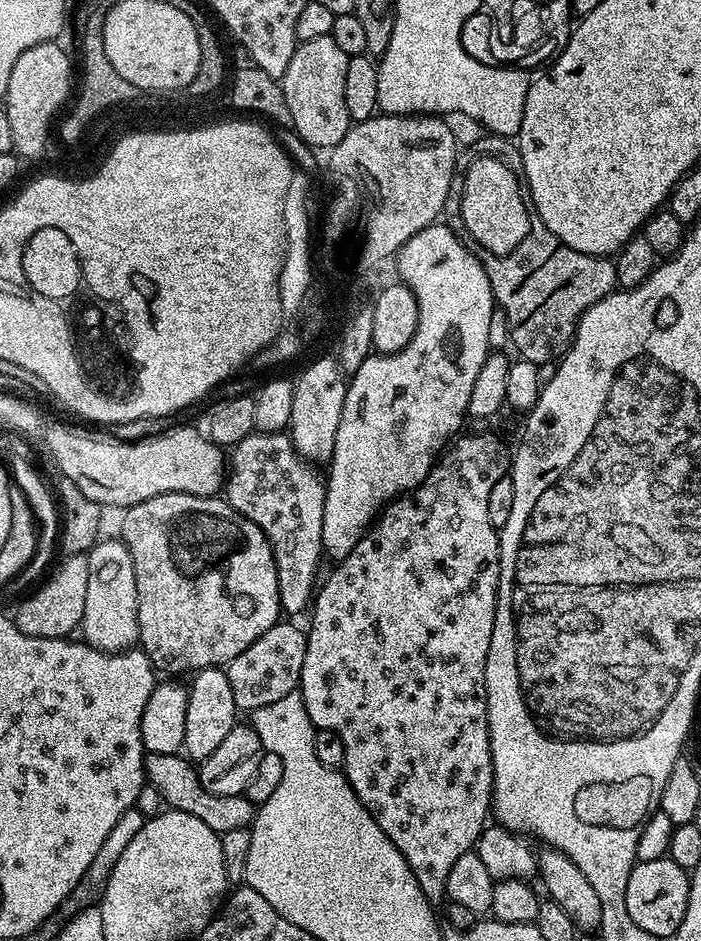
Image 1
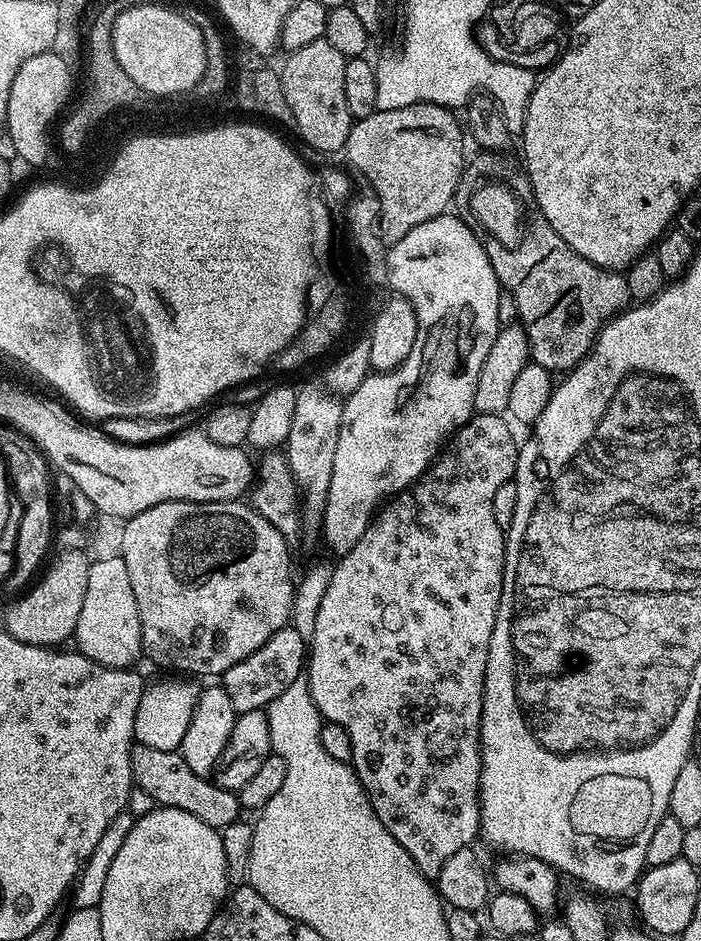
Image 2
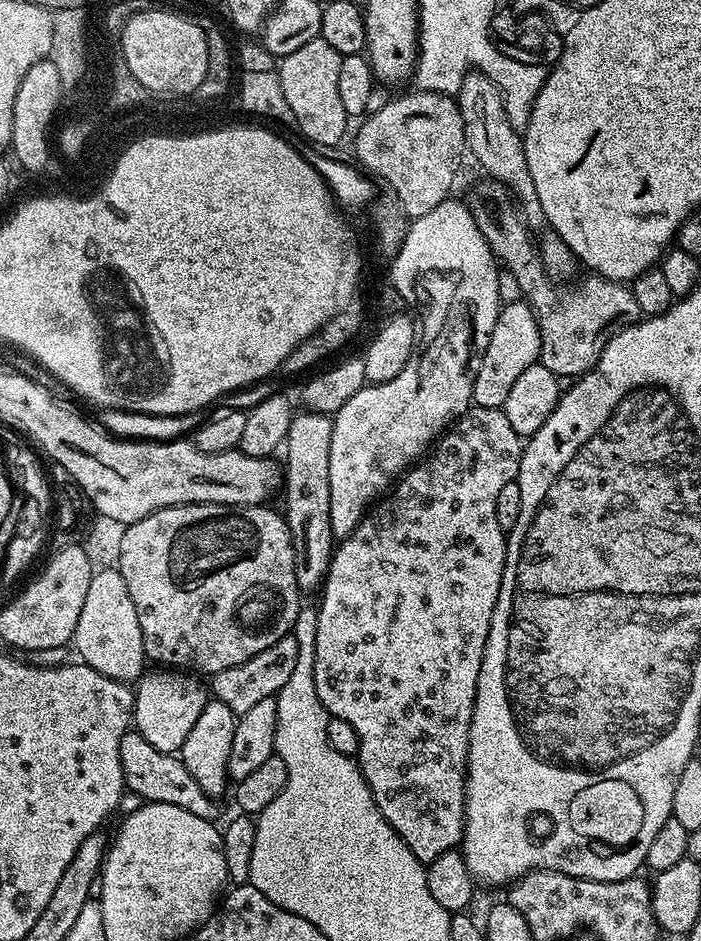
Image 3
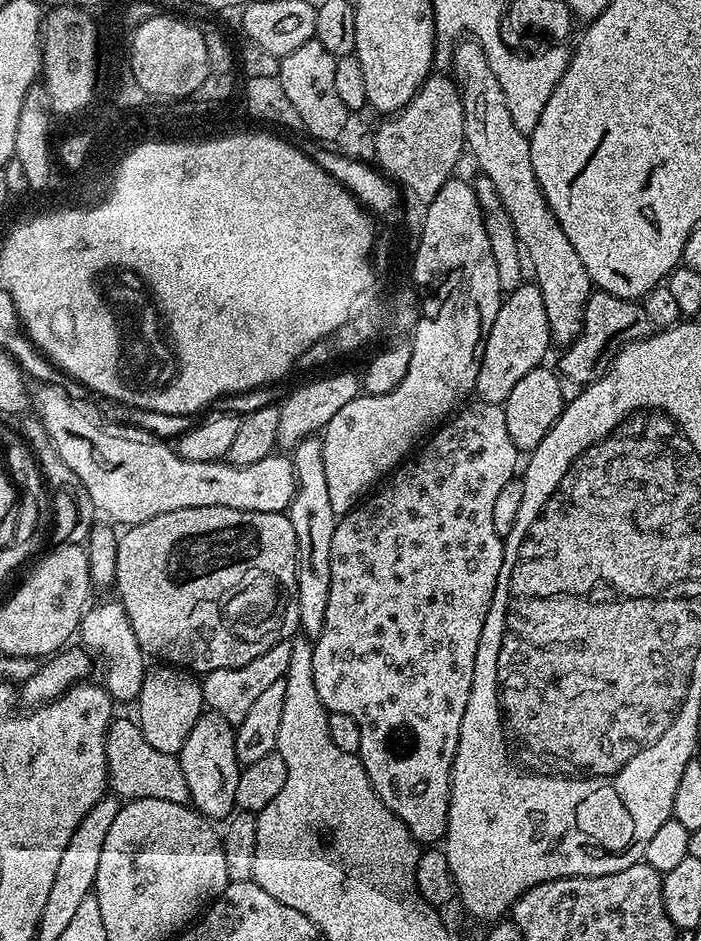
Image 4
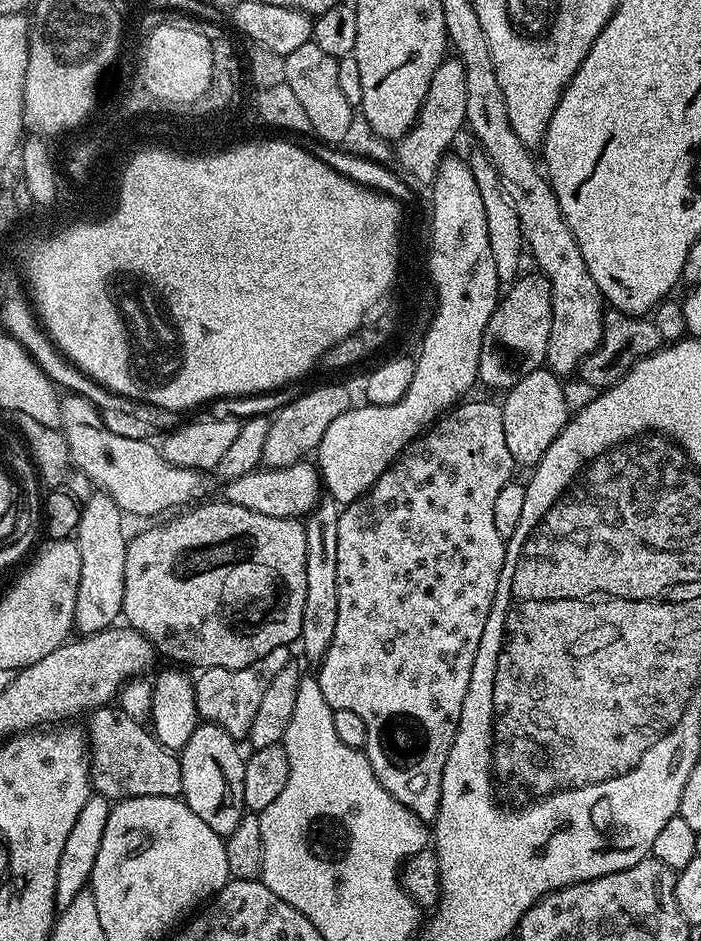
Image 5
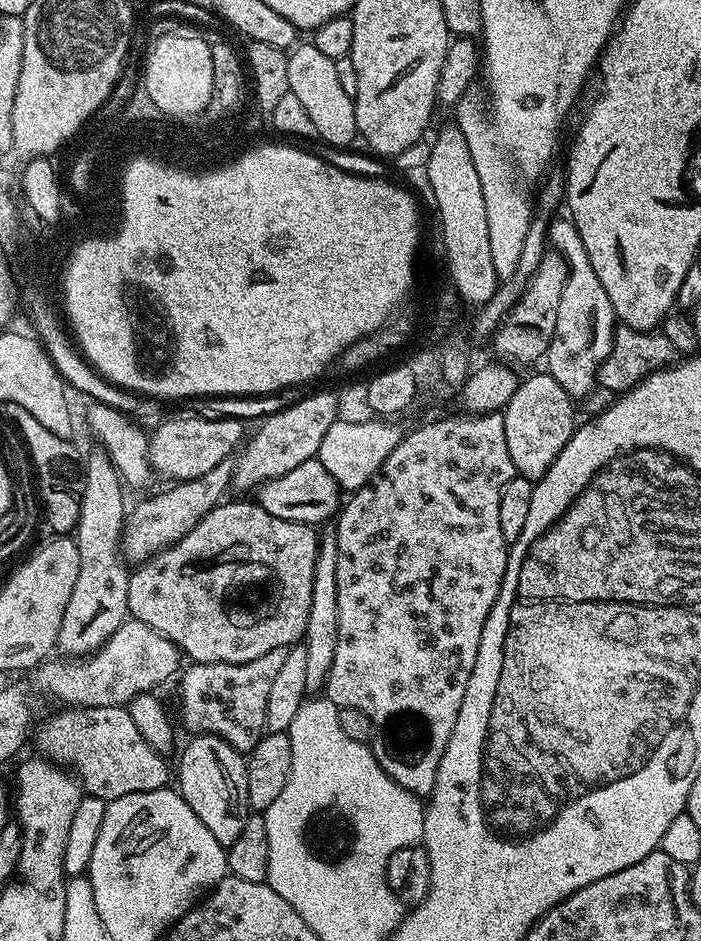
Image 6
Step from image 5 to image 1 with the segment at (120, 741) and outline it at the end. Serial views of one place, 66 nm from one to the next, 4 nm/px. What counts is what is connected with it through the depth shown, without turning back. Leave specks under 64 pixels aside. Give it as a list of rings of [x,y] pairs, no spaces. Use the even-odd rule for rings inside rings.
[[[149,752],[144,758],[144,774],[150,788],[168,803],[165,805],[169,809],[194,814],[194,818],[206,822],[210,830],[219,833],[226,830],[242,830],[249,827],[254,819],[254,805],[243,794],[239,796],[210,794],[210,790],[206,790],[200,782],[199,771],[183,755]]]

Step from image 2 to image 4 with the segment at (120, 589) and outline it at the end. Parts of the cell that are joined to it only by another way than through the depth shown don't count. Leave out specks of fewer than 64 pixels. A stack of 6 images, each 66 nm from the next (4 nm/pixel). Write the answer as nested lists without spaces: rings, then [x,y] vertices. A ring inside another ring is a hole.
[[[111,599],[112,600],[104,600],[101,604],[93,603],[91,607],[85,611],[84,616],[80,619],[78,640],[89,653],[95,654],[95,652],[97,652],[100,656],[108,656],[108,669],[104,672],[102,684],[103,687],[107,688],[108,693],[111,694],[113,701],[120,702],[120,700],[130,700],[130,702],[136,702],[140,696],[144,675],[146,673],[146,665],[144,666],[146,653],[138,646],[138,638],[134,636],[134,630],[130,626],[126,610],[120,605],[119,599]]]

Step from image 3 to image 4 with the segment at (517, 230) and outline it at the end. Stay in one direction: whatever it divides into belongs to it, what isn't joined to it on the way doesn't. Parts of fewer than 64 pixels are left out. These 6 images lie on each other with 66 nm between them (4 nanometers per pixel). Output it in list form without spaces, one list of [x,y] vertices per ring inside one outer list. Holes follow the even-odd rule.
[[[593,291],[584,311],[584,330],[563,349],[558,372],[565,381],[573,380],[576,386],[587,386],[601,380],[606,371],[606,358],[611,358],[626,344],[635,340],[645,340],[654,329],[650,318],[646,318],[643,303],[623,300],[609,292]],[[605,356],[605,360],[604,360]],[[568,379],[568,380],[567,380]]]

